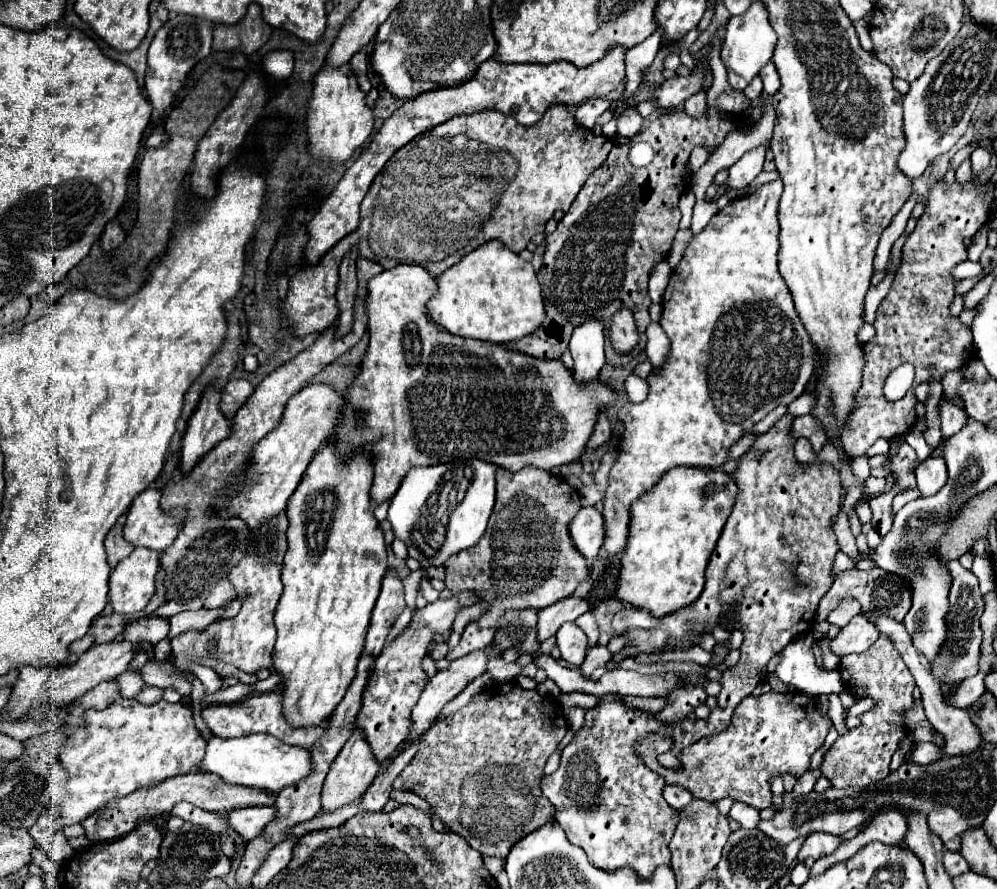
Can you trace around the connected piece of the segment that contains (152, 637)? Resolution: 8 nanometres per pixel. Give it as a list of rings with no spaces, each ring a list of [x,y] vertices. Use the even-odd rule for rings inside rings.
[[[145,616],[137,622],[131,622],[125,632],[123,638],[133,642],[133,644],[149,644],[155,646],[157,642],[161,642],[163,638],[167,638],[169,634],[169,620],[161,618],[161,616]]]

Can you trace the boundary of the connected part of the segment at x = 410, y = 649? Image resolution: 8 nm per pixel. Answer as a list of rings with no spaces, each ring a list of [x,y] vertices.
[[[461,592],[457,596],[451,596],[449,600],[437,600],[433,604],[427,604],[425,608],[415,612],[413,622],[393,642],[385,644],[383,652],[377,656],[373,676],[369,678],[369,686],[363,694],[363,708],[357,718],[357,730],[361,730],[369,738],[369,744],[379,764],[389,762],[397,746],[401,746],[405,730],[409,730],[411,710],[417,704],[421,690],[427,682],[427,674],[421,668],[421,660],[427,654],[427,646],[431,644],[433,636],[451,630],[457,612],[477,602],[477,594]]]

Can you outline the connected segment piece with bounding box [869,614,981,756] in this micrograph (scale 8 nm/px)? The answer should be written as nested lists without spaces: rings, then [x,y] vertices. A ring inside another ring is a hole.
[[[869,614],[869,620],[877,626],[877,630],[879,630],[881,634],[885,634],[885,636],[895,644],[895,648],[897,648],[899,654],[903,656],[907,668],[911,670],[911,674],[913,674],[913,678],[915,678],[915,682],[917,682],[917,686],[919,686],[919,690],[921,690],[921,700],[923,700],[923,708],[925,708],[927,720],[933,724],[933,728],[935,728],[937,732],[941,732],[941,734],[945,736],[945,754],[947,754],[947,756],[967,756],[967,754],[973,754],[973,752],[979,748],[979,744],[981,744],[981,734],[979,734],[977,726],[971,722],[967,710],[959,710],[959,708],[947,706],[947,702],[941,700],[943,690],[941,690],[939,682],[933,678],[933,674],[931,674],[931,670],[929,670],[929,660],[913,646],[911,636],[909,636],[909,632],[905,630],[905,626],[903,626],[901,622],[897,622],[897,620],[889,618],[889,616],[877,616],[877,618],[873,618],[873,614]]]

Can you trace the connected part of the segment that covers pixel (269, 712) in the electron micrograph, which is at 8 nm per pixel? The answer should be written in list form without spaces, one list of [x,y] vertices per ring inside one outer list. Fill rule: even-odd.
[[[279,692],[253,694],[237,704],[211,704],[201,710],[201,716],[203,716],[205,724],[209,726],[209,730],[223,738],[265,732],[275,738],[281,738],[283,742],[291,742],[293,746],[311,746],[321,736],[321,730],[325,730],[325,726],[329,726],[329,722],[323,722],[317,728],[289,728],[289,722],[285,722],[285,718],[281,714],[281,694]]]

